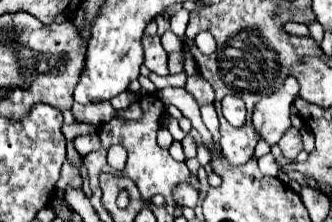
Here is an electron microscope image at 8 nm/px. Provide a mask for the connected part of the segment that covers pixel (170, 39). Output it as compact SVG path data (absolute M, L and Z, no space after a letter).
M170 29L162 35L161 43L168 53L172 53L172 51L182 51L182 43L180 43L180 39L178 39Z

